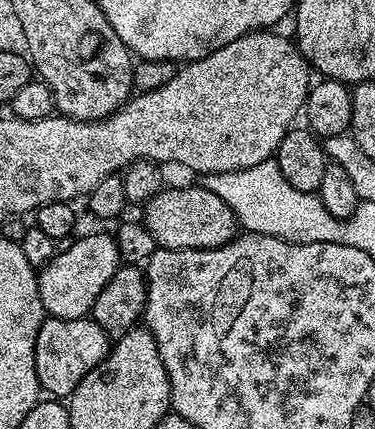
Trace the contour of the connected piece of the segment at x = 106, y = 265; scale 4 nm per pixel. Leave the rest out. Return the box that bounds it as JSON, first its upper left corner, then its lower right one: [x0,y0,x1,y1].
[38,234,121,320]

